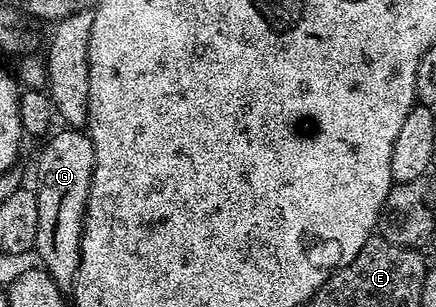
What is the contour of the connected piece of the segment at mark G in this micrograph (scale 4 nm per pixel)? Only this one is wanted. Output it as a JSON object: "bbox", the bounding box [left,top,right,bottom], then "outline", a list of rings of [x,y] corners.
{"bbox":[34,126,96,290],"outline":[[[71,126],[63,129],[65,132],[59,130],[53,131],[51,135],[43,141],[44,149],[40,152],[40,157],[36,160],[36,176],[40,179],[40,188],[35,189],[36,201],[38,202],[38,234],[36,235],[36,246],[34,249],[35,255],[40,255],[39,263],[42,265],[44,271],[52,275],[52,281],[57,284],[62,290],[71,289],[76,275],[78,274],[78,266],[80,265],[80,239],[84,233],[84,211],[88,208],[88,195],[90,194],[90,186],[92,185],[92,171],[96,165],[94,158],[94,146],[92,139],[88,137],[87,131],[77,130]]]}

